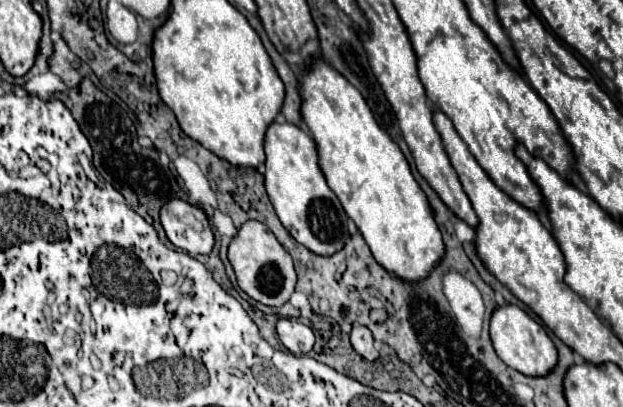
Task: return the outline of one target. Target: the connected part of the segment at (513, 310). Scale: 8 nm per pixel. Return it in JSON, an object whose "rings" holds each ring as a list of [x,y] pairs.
{"rings":[[[505,303],[493,311],[489,335],[495,353],[501,357],[501,361],[521,371],[523,375],[543,375],[543,371],[551,371],[551,367],[555,367],[555,345],[547,337],[545,329],[517,305]]]}

